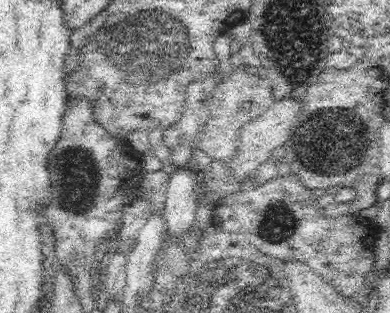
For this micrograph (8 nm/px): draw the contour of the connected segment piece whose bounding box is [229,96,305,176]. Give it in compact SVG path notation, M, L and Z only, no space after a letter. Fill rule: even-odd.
M286 96L286 98L276 99L264 114L249 122L242 129L240 135L240 145L243 151L229 164L231 170L237 176L253 174L263 162L271 160L277 153L281 152L291 137L293 124L296 122L300 112L302 112L304 103L304 97L292 98L291 96Z

